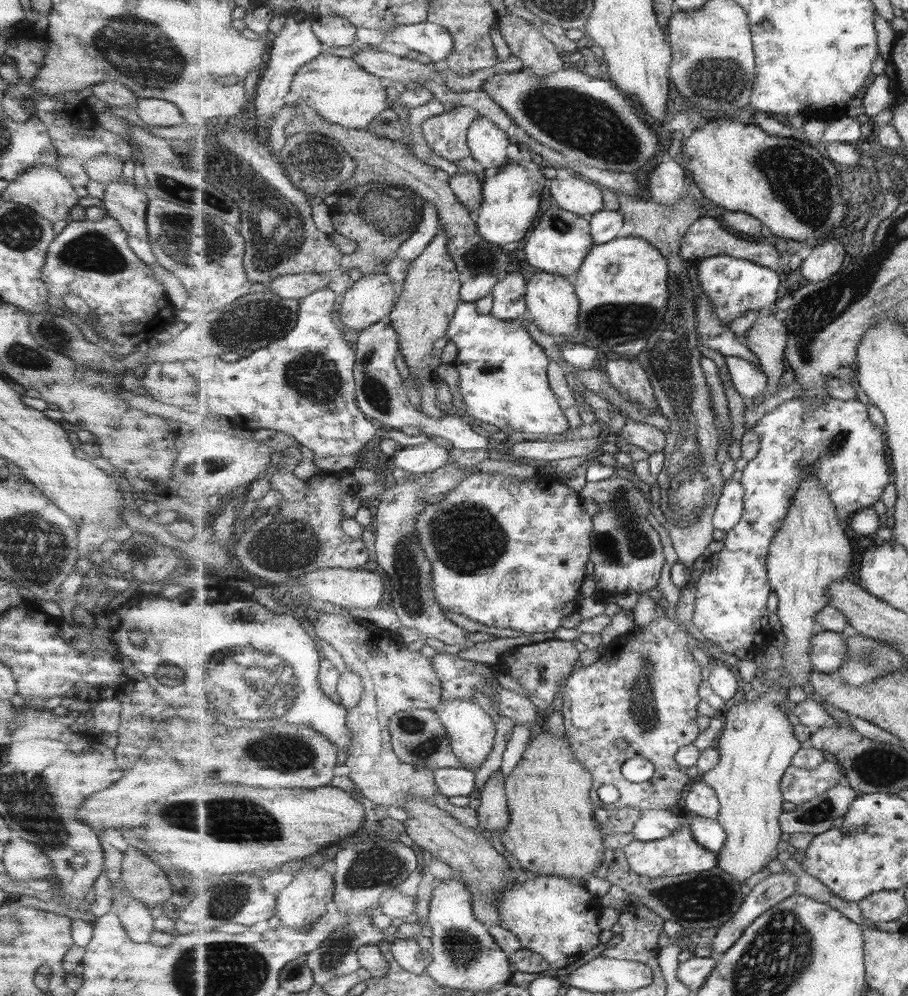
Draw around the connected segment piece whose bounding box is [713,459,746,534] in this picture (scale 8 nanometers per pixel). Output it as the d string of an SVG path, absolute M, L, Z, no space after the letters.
M732 459L723 466L725 474L725 488L723 494L717 500L717 508L713 514L713 524L717 530L724 534L735 528L741 522L744 515L745 487L740 480L733 478L735 472L735 461Z

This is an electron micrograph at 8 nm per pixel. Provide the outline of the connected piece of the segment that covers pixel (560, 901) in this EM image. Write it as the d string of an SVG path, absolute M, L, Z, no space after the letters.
M535 875L530 876L523 884L515 882L513 886L505 888L498 907L502 926L518 936L525 949L543 956L555 969L565 968L573 962L577 963L580 958L583 959L586 952L593 950L597 944L601 944L599 914L604 907L601 905L600 898L592 896L583 884L571 882L565 877Z

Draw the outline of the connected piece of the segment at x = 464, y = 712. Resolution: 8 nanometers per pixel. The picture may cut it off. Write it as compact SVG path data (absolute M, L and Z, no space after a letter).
M458 698L451 702L443 701L438 706L437 712L447 729L455 754L467 769L479 770L483 766L483 762L487 762L487 758L489 758L489 754L493 752L493 746L495 746L495 736L497 736L495 720L479 704L466 698Z

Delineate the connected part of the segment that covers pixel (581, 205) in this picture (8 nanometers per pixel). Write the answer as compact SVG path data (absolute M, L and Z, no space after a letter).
M571 174L563 180L555 177L550 181L550 194L554 205L579 216L590 217L604 209L602 187L579 175Z

